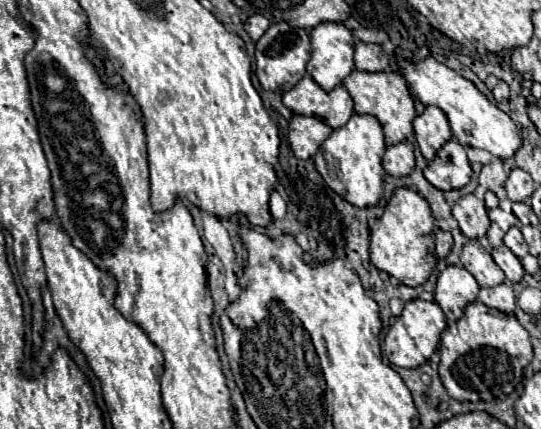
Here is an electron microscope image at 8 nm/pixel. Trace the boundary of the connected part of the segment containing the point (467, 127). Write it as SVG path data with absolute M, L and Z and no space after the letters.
M427 57L421 63L399 59L397 67L399 67L399 73L407 79L411 93L423 105L433 105L445 111L451 131L459 139L459 143L475 147L475 149L485 149L499 159L509 159L521 149L523 139L513 119L507 113L503 113L495 103L491 103L471 81L457 75L453 69L445 67L433 57Z

